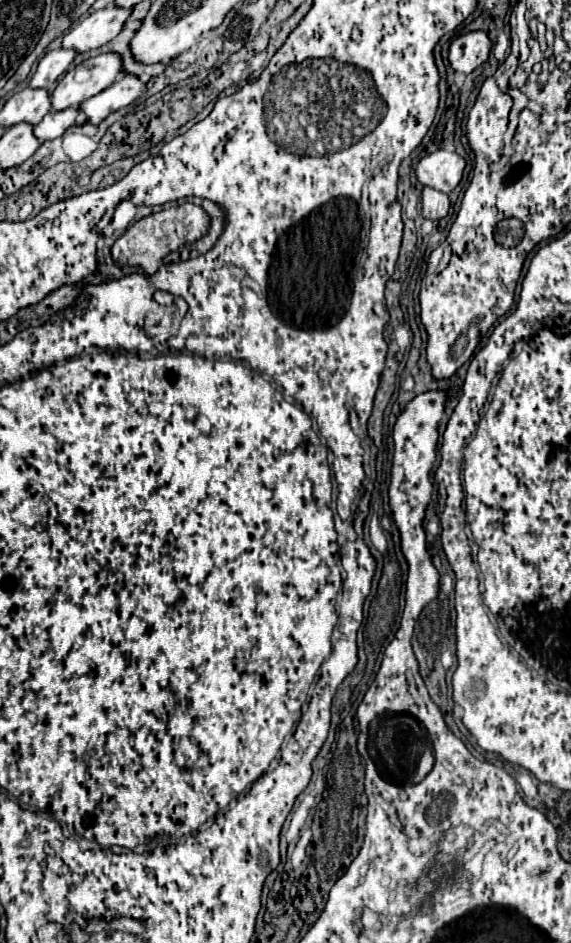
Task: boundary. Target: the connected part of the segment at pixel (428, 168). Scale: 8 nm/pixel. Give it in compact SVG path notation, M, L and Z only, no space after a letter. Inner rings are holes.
M438 149L418 161L416 179L426 187L450 193L460 183L464 167L466 161L458 153Z

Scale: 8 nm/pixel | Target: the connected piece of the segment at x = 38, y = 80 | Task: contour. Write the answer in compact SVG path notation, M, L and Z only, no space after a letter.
M54 49L54 51L48 51L40 63L38 63L38 69L30 81L30 87L50 87L62 73L66 73L66 69L70 67L70 63L74 61L78 53L74 49Z

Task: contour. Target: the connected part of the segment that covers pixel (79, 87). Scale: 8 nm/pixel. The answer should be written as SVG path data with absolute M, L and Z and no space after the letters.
M102 53L82 61L56 85L56 91L52 93L52 109L62 111L68 107L78 107L86 99L110 87L120 71L122 57L118 53Z

